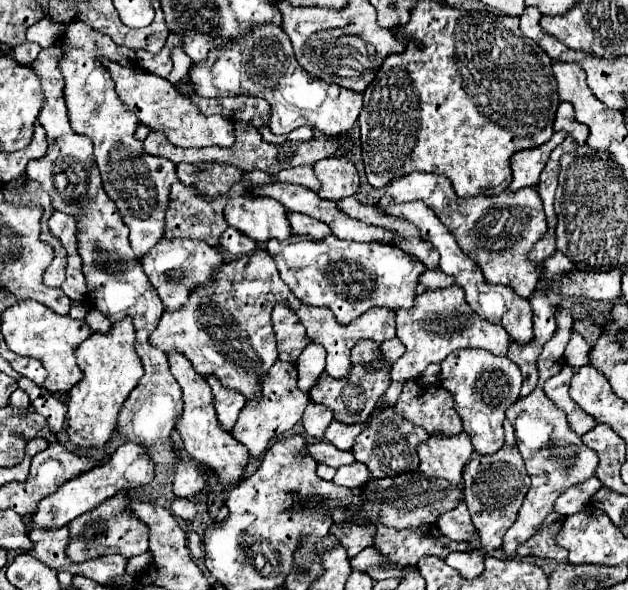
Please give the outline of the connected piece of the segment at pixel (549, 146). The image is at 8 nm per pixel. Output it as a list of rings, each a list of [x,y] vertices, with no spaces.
[[[554,132],[554,136],[550,138],[550,142],[546,142],[544,146],[532,148],[532,150],[522,150],[520,154],[512,156],[512,174],[514,180],[510,184],[510,188],[516,192],[520,188],[526,186],[538,186],[538,176],[542,172],[542,168],[548,162],[550,152],[566,138],[564,132]]]

